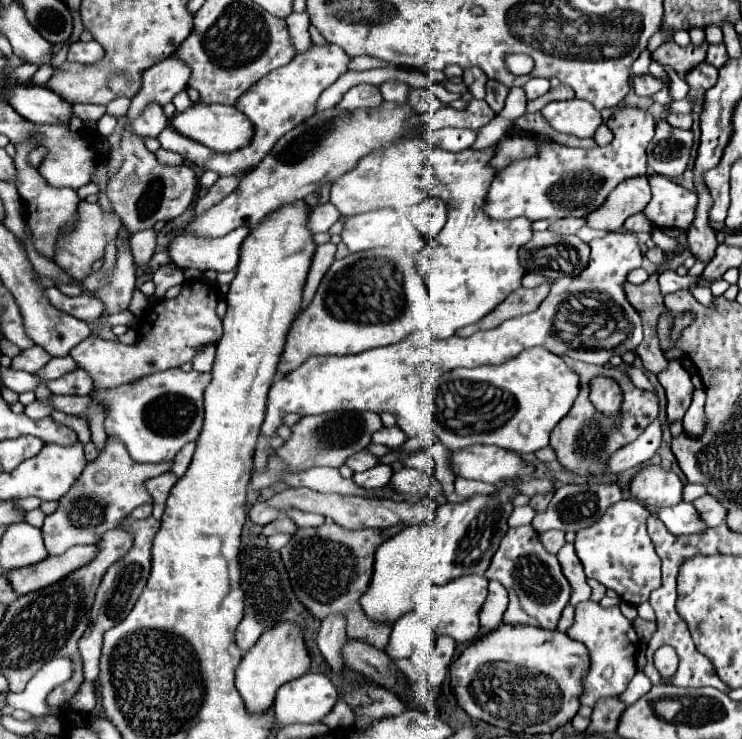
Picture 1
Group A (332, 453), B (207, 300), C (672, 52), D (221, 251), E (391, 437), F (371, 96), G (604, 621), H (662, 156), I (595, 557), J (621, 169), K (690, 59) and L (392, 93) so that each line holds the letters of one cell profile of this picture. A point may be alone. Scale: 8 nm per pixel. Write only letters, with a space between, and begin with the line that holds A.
A
B
C K
D
E
F
G
H
I
J
L

